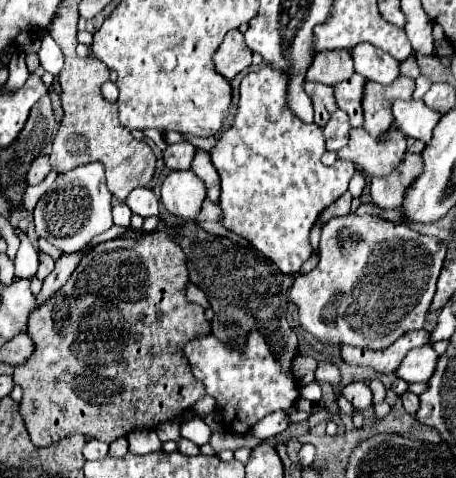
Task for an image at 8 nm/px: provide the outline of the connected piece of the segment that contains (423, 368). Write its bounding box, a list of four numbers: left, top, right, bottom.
[395,346,437,382]

